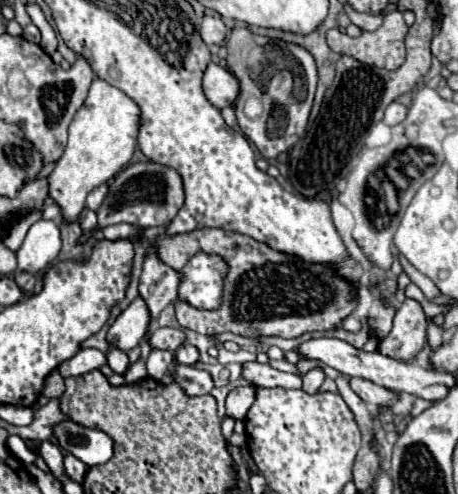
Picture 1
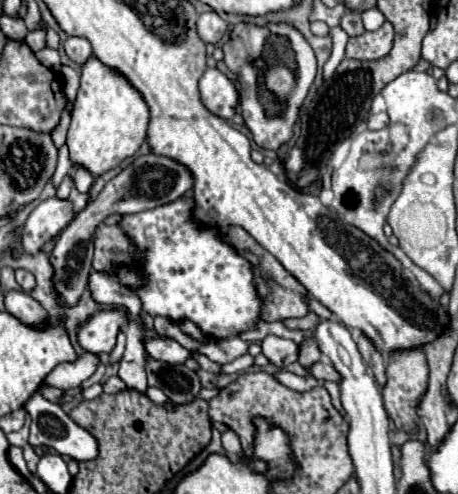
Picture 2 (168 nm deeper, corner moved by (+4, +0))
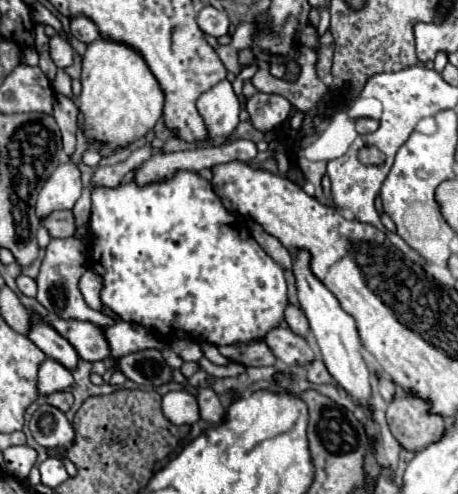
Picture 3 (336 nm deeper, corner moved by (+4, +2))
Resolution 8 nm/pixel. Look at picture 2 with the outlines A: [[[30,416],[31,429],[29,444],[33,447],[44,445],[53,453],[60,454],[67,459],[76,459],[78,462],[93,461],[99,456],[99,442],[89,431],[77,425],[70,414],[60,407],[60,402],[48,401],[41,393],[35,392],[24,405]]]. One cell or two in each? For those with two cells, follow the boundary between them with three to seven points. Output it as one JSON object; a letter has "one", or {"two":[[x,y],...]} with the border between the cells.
{"A":"one"}

